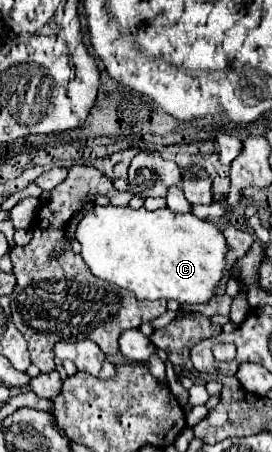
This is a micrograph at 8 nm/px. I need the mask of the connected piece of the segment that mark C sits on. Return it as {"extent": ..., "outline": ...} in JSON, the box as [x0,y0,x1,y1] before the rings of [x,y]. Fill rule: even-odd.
{"extent":[77,206,227,304],"outline":[[[95,206],[77,226],[77,240],[81,242],[81,256],[89,270],[109,282],[117,284],[125,290],[131,290],[139,300],[177,300],[179,304],[205,304],[215,296],[215,288],[219,286],[225,266],[227,266],[227,240],[221,230],[209,222],[201,220],[193,214],[175,214],[169,208],[161,208],[149,212],[145,208],[117,208],[117,206]]]}

